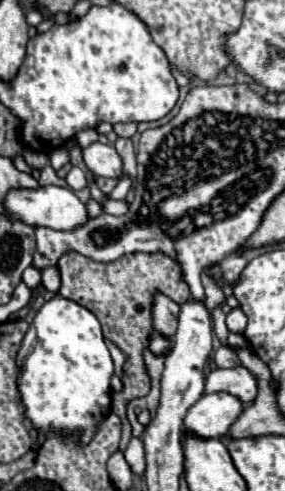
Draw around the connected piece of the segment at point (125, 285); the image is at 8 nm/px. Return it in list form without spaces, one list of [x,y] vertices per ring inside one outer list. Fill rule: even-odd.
[[[77,251],[65,253],[59,263],[61,271],[61,289],[59,295],[87,307],[99,319],[105,339],[113,341],[127,357],[131,357],[131,369],[123,369],[125,389],[119,395],[113,395],[113,413],[121,417],[123,435],[119,449],[125,451],[131,439],[131,425],[127,421],[127,403],[139,397],[145,397],[151,391],[151,379],[143,361],[143,351],[149,347],[149,337],[153,333],[153,295],[163,293],[175,303],[183,305],[191,299],[189,285],[183,279],[181,265],[169,255],[157,253],[127,253],[113,263],[97,263]]]

